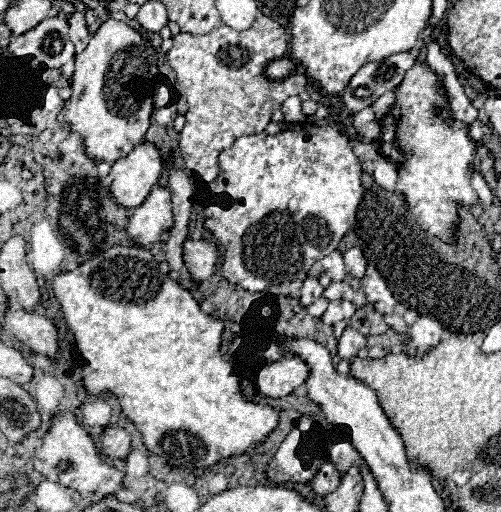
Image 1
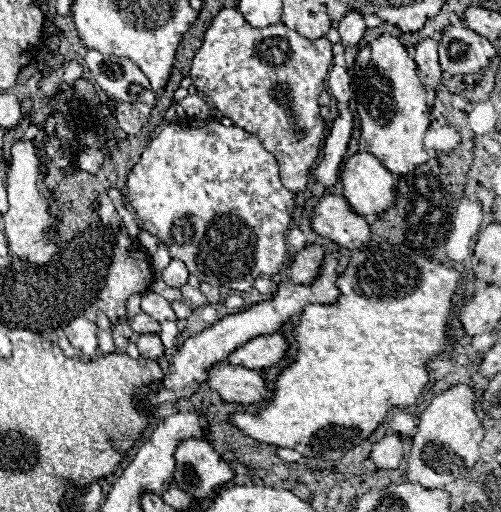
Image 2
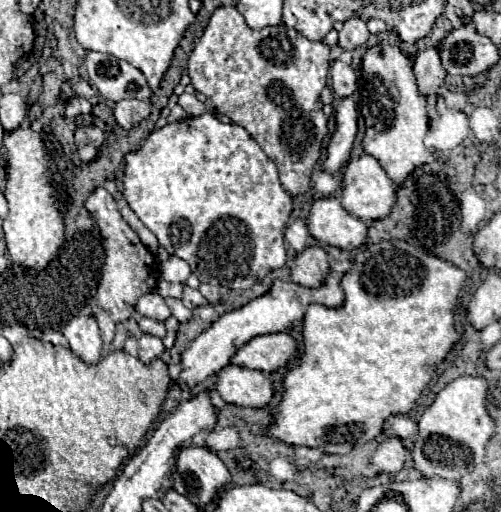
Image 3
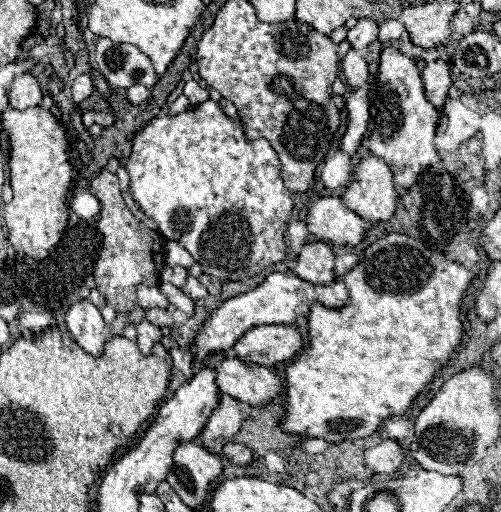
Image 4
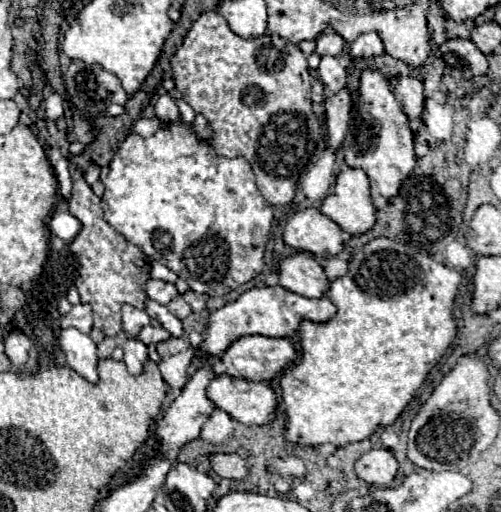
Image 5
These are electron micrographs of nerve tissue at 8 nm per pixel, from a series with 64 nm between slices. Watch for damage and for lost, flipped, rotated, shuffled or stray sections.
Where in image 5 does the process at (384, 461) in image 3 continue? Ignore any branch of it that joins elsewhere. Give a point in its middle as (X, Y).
(379, 468)

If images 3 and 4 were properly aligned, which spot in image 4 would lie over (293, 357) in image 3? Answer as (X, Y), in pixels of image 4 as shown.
(291, 351)

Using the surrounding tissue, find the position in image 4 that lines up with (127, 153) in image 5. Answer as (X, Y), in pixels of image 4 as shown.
(150, 134)

